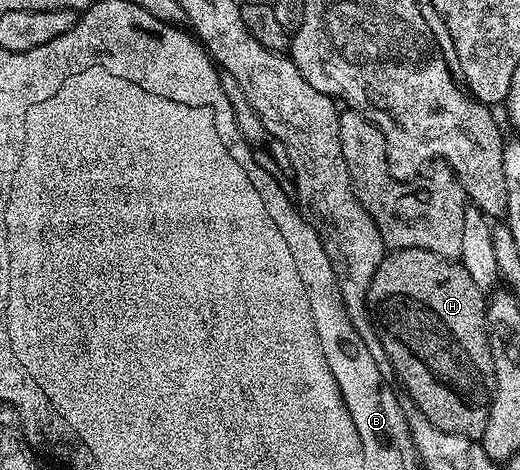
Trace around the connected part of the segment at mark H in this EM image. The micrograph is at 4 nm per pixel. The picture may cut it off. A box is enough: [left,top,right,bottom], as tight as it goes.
[367,248,495,439]

